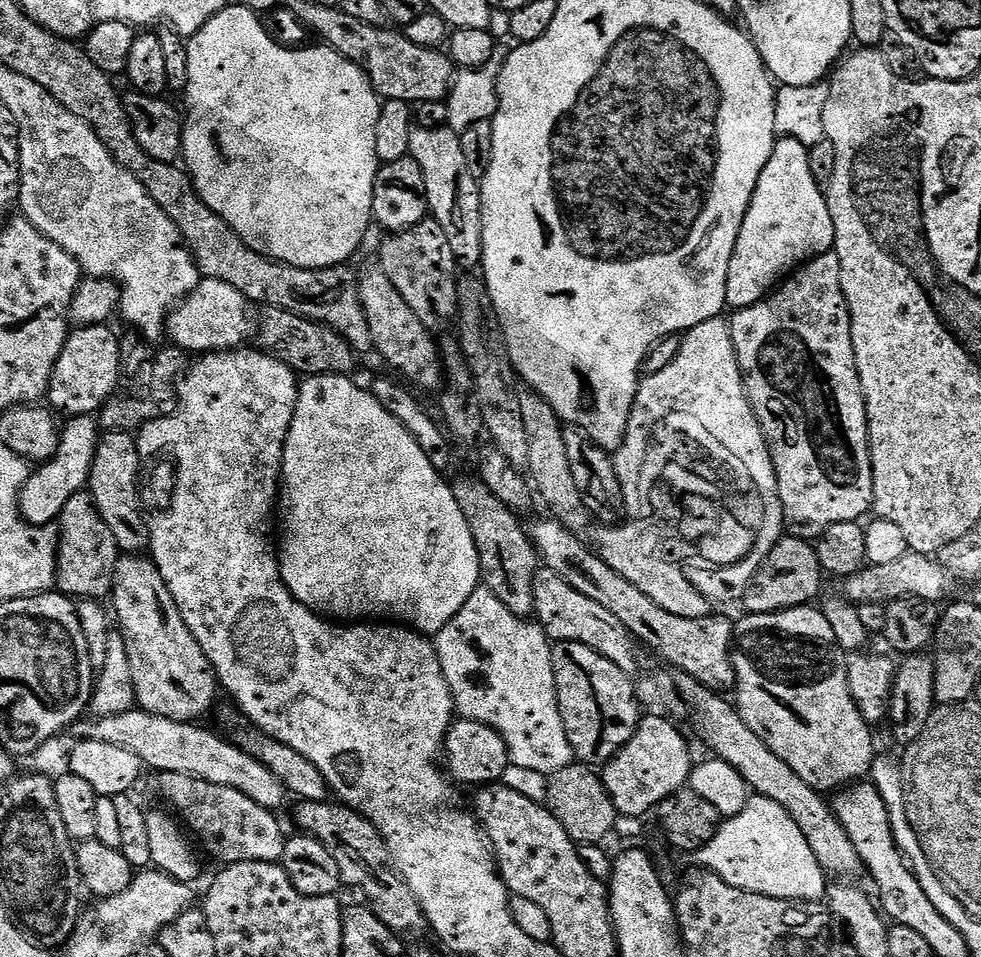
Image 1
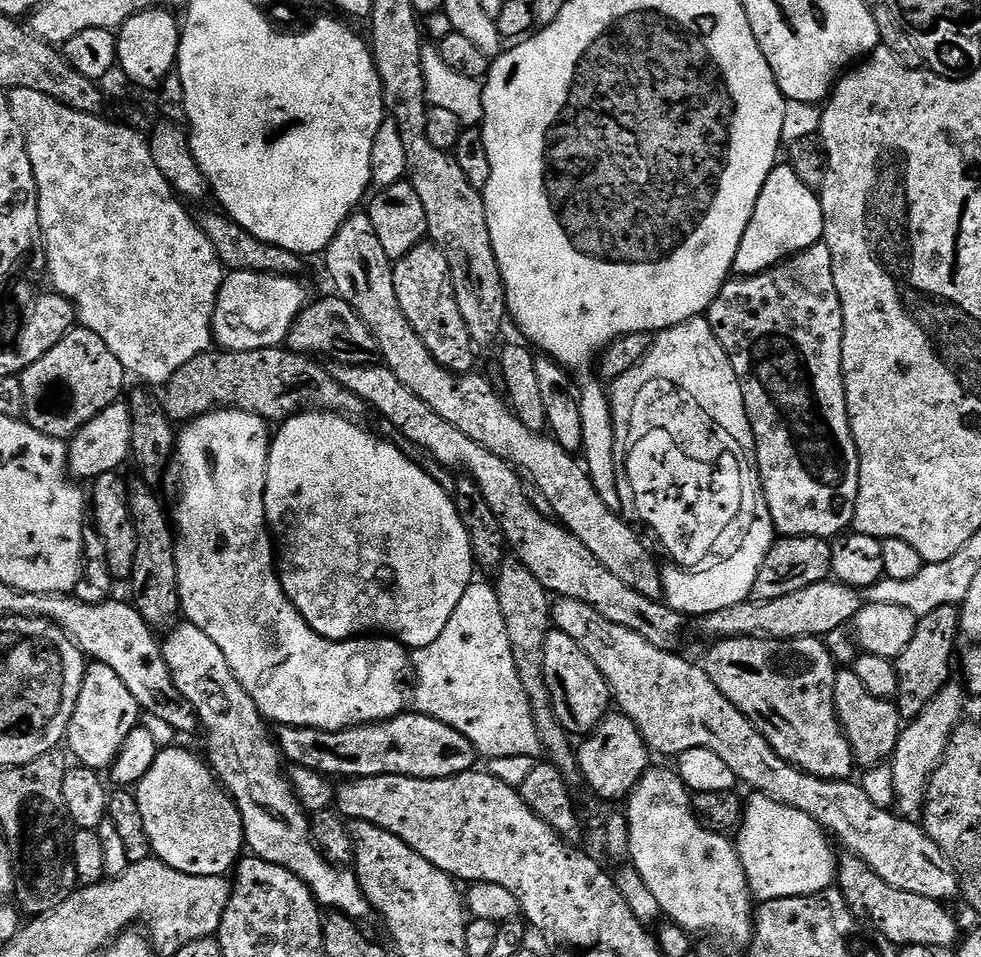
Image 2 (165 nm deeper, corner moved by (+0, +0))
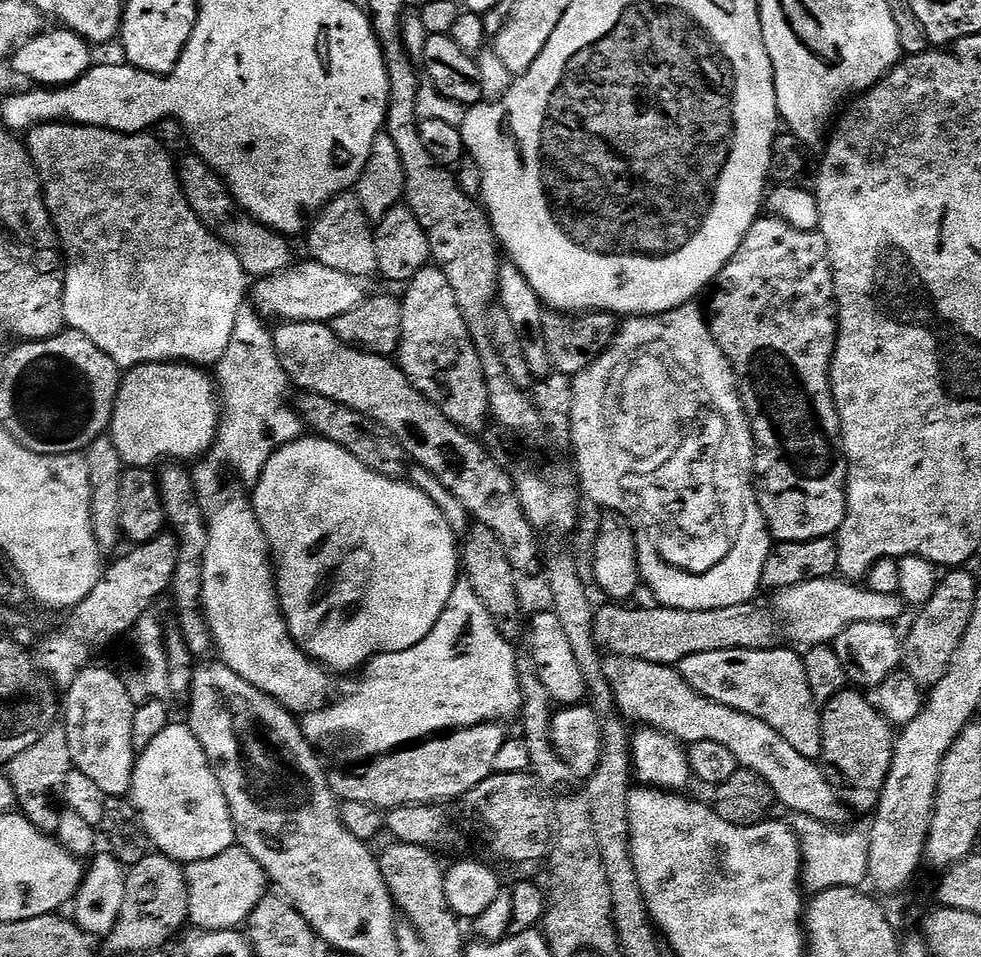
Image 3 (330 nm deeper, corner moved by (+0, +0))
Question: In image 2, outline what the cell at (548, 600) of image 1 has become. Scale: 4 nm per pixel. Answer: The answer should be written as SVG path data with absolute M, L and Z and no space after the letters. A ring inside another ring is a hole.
M561 596L552 604L552 623L559 631L570 634L570 638L574 638L574 642L578 642L581 650L588 655L590 662L598 666L602 678L606 678L608 689L612 692L615 707L636 723L636 729L653 753L661 752L664 756L678 758L686 750L714 750L714 754L718 754L718 758L722 758L722 762L726 762L726 766L734 770L741 785L749 784L756 788L752 790L757 793L774 798L786 806L794 806L794 810L802 810L802 814L810 814L810 818L814 818L814 822L818 822L829 837L835 838L838 844L840 839L845 853L862 858L862 862L866 862L866 866L870 866L870 870L874 870L874 874L878 874L882 882L898 890L906 890L906 894L922 894L922 898L934 898L941 902L948 902L955 892L957 895L961 891L956 869L919 823L895 811L876 806L866 790L859 783L852 784L851 779L823 780L811 776L809 772L801 772L796 765L786 762L773 750L770 742L762 738L762 734L748 721L746 714L742 714L742 710L738 710L738 706L734 706L734 702L730 702L726 694L722 694L722 690L718 690L718 686L710 682L699 663L691 664L686 657L676 652L658 650L658 646L646 642L642 634L634 634L634 630L626 630L626 626L610 622L610 618L602 618L602 614L594 610L594 606L574 598Z

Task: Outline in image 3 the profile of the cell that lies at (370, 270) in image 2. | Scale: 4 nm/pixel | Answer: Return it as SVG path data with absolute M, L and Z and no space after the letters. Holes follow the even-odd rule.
M341 194L335 196L329 204L320 209L318 215L311 221L307 229L308 252L313 261L322 266L330 266L330 270L342 270L342 274L350 274L357 278L377 275L376 270L376 238L373 225L368 215L362 210L362 202L354 194Z

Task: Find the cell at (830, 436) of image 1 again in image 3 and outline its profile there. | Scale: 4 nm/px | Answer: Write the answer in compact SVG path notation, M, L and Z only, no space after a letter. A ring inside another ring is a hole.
M771 214L761 215L750 226L750 230L742 238L742 246L734 254L731 262L716 275L710 285L706 319L708 329L712 331L714 342L726 354L730 366L736 375L736 388L740 391L740 401L744 404L744 412L748 415L751 443L756 443L756 472L754 471L754 487L756 500L760 504L762 514L766 518L772 539L776 542L806 542L817 540L823 536L835 537L839 532L844 515L848 509L848 464L844 460L844 445L840 442L840 419L836 403L832 397L832 355L836 349L838 331L838 309L836 306L836 287L832 281L832 264L828 260L826 238L817 230L798 230L784 220L778 220Z

